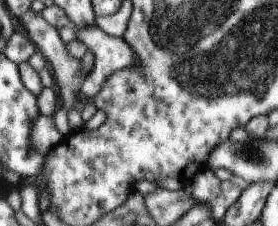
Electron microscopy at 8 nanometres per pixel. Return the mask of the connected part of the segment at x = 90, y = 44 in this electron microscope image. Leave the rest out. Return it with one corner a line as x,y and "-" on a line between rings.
77,25
72,27
76,37
95,55
95,69
87,75
81,87
81,95
87,100
92,101
97,97
99,89
113,73
141,65
139,57
125,39
105,33
98,25
85,29
79,29

